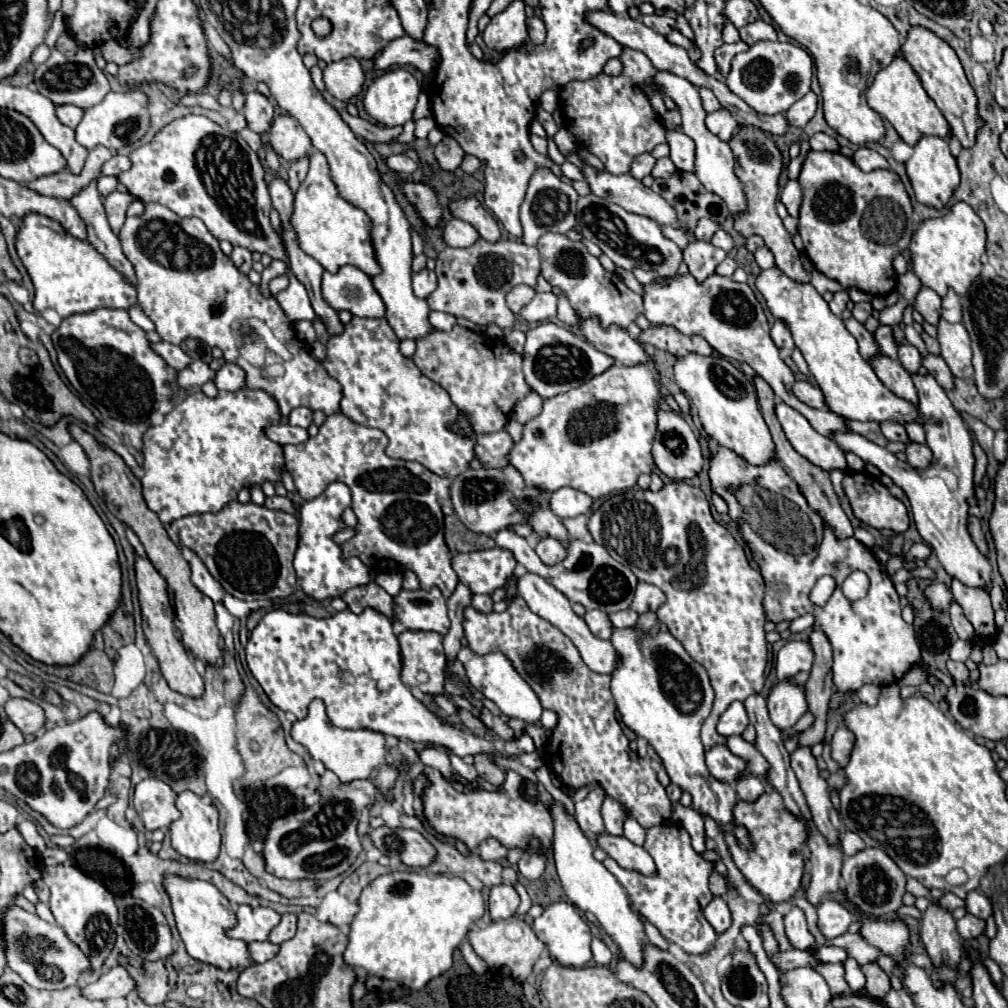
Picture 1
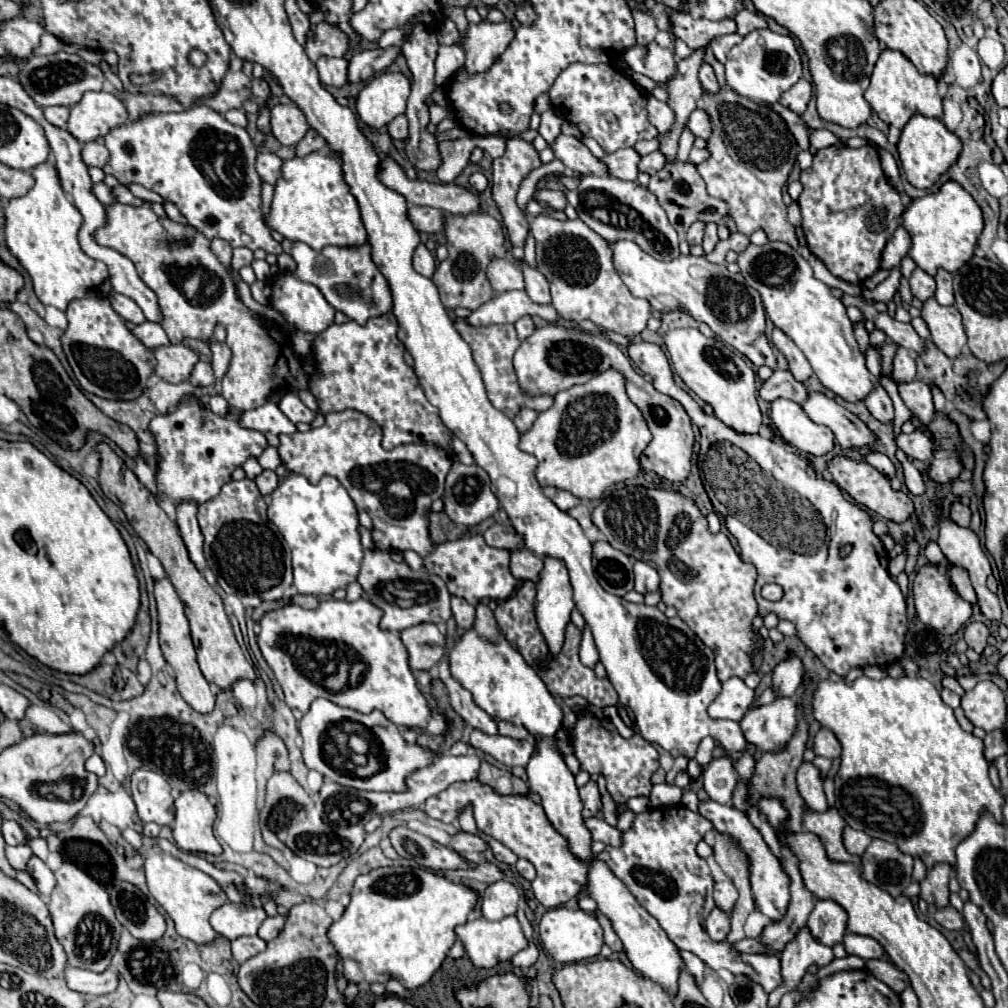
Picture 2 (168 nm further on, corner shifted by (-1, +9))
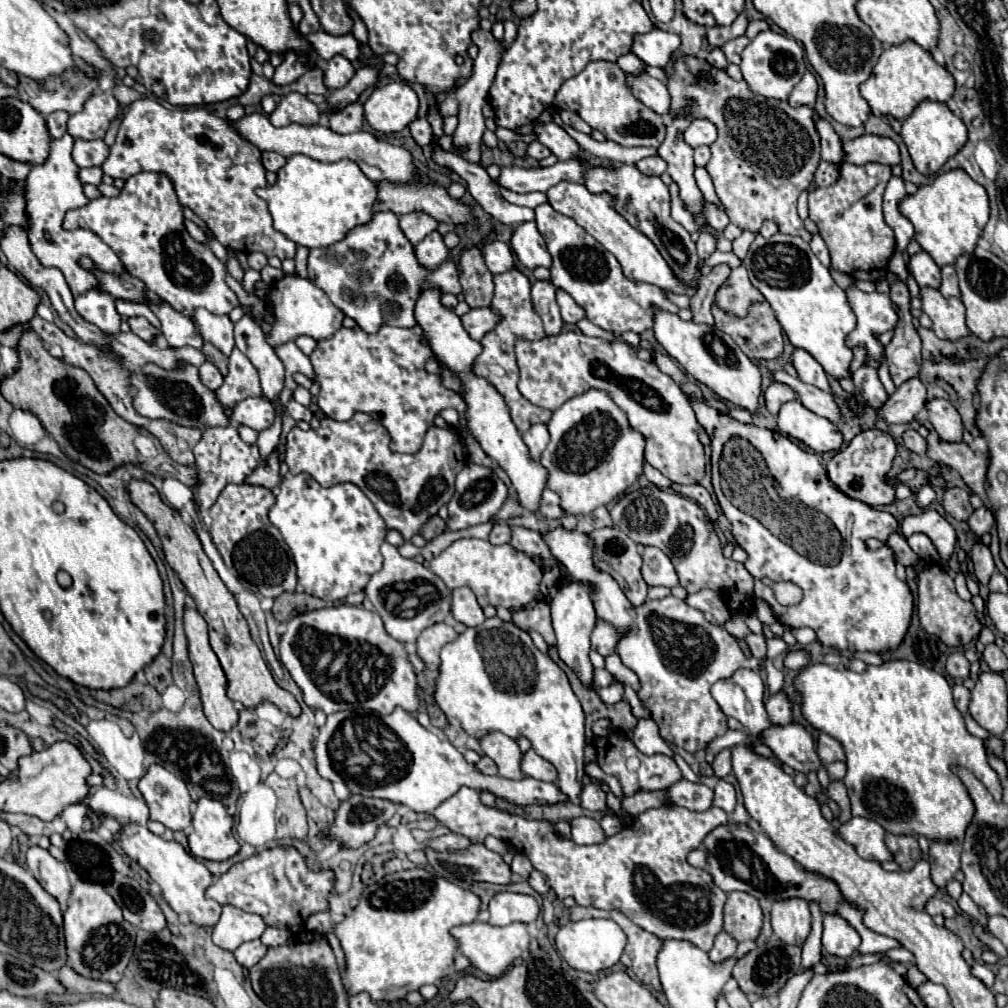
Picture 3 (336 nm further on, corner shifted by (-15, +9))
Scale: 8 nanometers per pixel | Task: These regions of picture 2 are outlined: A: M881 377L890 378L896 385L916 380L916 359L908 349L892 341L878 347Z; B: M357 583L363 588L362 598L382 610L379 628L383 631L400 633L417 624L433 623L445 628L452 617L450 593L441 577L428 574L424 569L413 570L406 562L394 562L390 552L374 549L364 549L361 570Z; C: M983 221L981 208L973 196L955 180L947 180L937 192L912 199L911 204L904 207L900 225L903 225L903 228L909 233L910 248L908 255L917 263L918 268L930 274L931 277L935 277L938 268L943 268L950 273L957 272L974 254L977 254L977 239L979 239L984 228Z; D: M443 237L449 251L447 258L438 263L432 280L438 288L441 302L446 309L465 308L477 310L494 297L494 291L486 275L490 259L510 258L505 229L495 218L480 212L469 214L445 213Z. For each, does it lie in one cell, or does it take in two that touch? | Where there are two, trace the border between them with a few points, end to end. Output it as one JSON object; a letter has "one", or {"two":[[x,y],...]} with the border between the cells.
{"A":{"two":[[899,346],[892,360],[889,377]]},"B":"one","C":"one","D":"one"}

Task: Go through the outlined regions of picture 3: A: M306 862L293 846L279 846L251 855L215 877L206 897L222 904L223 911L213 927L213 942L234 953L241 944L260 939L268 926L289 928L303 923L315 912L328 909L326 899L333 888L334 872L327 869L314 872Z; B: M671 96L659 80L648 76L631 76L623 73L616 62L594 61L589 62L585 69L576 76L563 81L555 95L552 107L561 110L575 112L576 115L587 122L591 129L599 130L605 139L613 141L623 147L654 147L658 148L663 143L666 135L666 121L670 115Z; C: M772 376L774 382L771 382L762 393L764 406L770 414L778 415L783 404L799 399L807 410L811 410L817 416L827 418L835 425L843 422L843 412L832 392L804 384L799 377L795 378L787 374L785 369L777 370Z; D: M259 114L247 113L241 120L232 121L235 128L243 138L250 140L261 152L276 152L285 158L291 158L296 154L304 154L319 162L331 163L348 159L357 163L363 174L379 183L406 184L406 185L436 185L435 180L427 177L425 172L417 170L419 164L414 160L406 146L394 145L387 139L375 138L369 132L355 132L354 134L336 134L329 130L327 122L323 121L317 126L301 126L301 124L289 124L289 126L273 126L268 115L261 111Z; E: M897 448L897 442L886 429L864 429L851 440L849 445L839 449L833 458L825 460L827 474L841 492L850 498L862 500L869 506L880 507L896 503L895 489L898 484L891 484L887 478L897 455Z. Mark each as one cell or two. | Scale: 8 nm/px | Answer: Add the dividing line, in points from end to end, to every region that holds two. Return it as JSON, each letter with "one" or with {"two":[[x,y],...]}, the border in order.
{"A":{"two":[[223,905],[235,905],[245,911],[258,913],[268,925]]},"B":{"two":[[626,74],[625,79],[630,87],[630,91],[647,106],[666,118]]},"C":{"two":[[774,381],[781,381],[789,385],[798,394],[799,398]]},"D":"one","E":"one"}

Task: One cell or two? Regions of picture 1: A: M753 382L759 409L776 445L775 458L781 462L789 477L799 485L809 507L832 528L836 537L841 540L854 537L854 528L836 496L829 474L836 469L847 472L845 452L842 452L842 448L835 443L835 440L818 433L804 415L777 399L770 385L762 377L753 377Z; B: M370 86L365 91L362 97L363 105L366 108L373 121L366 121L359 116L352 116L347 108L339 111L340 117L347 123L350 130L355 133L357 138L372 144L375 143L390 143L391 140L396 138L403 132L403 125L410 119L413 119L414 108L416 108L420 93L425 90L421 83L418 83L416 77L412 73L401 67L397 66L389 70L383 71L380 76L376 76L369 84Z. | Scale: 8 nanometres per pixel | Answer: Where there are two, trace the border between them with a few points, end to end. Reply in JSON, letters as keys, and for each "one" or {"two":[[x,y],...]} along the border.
{"A":{"two":[[777,399],[774,404],[774,414],[787,440],[813,464],[828,472]]},"B":{"two":[[374,121],[388,126],[395,124],[401,126]]}}

